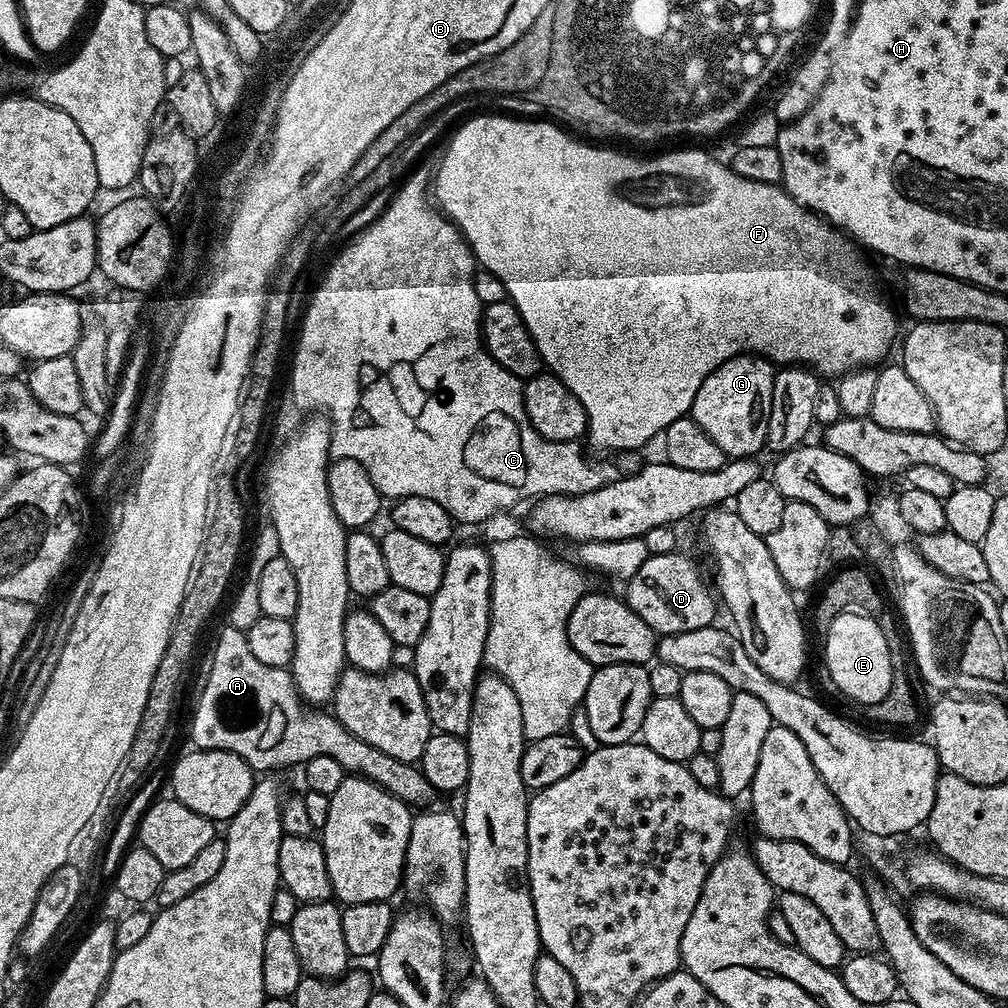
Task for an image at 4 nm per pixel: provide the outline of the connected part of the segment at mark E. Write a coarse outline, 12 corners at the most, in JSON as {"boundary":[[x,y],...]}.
{"boundary":[[844,612],[823,633],[826,675],[857,706],[892,685],[888,636]]}

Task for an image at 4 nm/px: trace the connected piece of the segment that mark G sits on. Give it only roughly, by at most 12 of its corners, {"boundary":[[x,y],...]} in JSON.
{"boundary":[[741,354],[702,382],[691,417],[725,457],[765,451],[774,365]]}

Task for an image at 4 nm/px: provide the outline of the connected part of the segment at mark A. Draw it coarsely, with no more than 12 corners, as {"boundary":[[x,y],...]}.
{"boundary":[[224,626],[192,716],[197,749],[257,773],[334,758],[403,804],[416,764],[301,700],[288,668]]}

